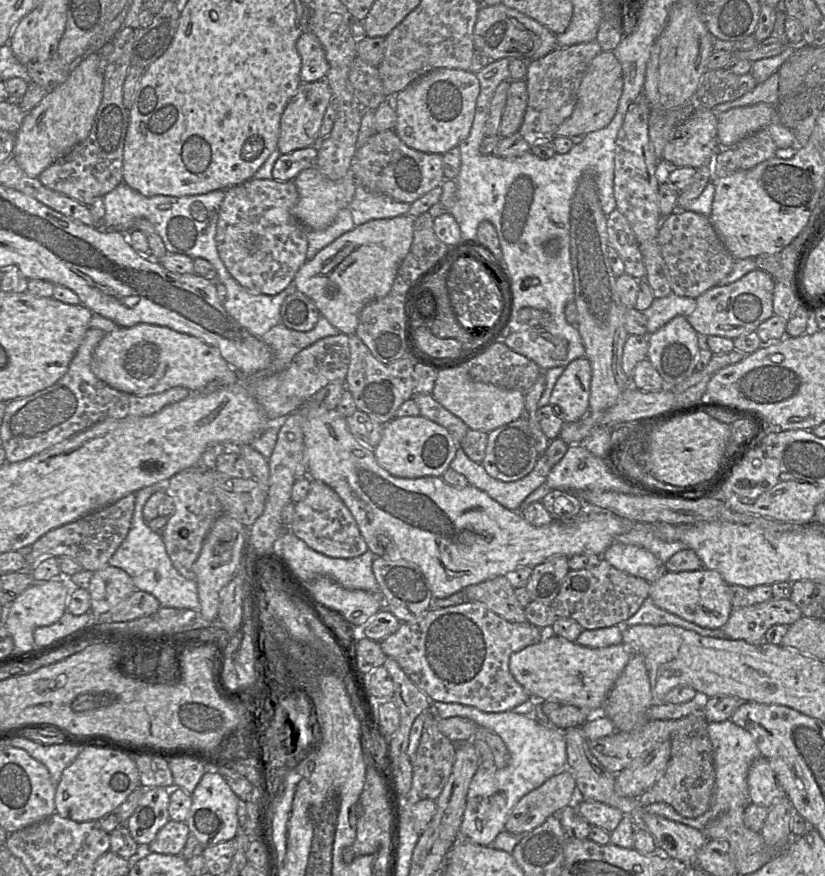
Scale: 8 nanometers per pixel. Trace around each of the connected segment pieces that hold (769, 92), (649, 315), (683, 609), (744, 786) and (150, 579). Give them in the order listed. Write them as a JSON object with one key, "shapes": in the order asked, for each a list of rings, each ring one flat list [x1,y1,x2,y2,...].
{"shapes":[[[775,72,764,82,758,83,753,90,742,97,716,105,711,110,718,119,722,113,735,107,749,106,757,103,766,103,777,107,780,103,778,86,779,75]],[[673,292,663,298,654,298,642,313,647,319,648,334,652,334,676,316,689,316,696,308,696,299,678,296]],[[706,568,697,571,666,572,660,579,651,583,649,596,658,608,702,628,723,627,733,610,728,584,719,572]],[[730,720,723,722,708,722,708,736,713,747,715,767,715,792,710,808,701,816,686,818,680,815,672,806,657,802,642,807,648,813,656,814,669,820,685,824,699,831,704,831,707,825,721,814,732,808,745,808,751,803,749,798,747,777,752,763,761,756,757,744,750,733]],[[167,480,146,486,136,491,134,512,129,532,109,559,108,565,124,570,133,580,136,589,152,594,161,607,200,610,196,580,183,577,173,566,161,535,153,532,143,517,143,507,157,491,166,491]]]}

